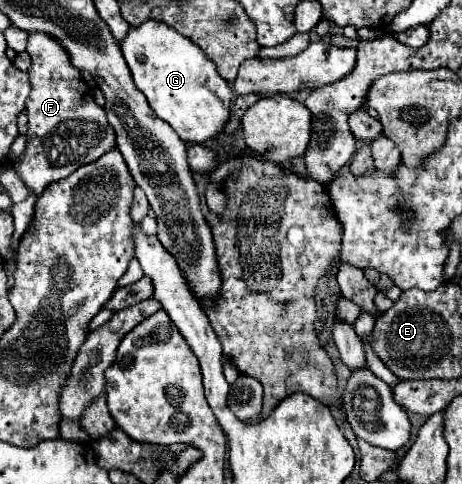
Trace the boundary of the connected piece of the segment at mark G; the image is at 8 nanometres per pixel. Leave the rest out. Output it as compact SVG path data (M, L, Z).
M145 20L141 26L129 26L121 50L135 86L145 94L153 112L165 120L181 140L199 144L223 130L223 124L231 114L233 90L197 44L165 22Z

